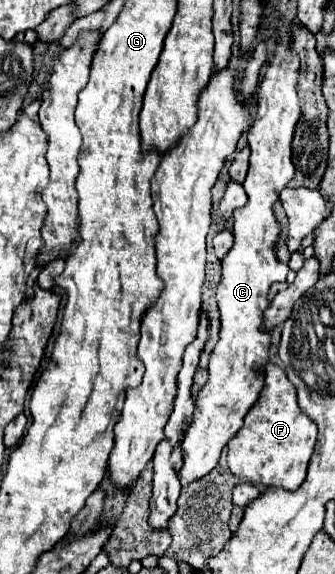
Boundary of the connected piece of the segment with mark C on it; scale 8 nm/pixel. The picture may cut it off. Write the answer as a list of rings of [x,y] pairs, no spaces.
[[[286,26],[276,30],[276,48],[274,48],[272,60],[268,64],[268,70],[266,70],[262,82],[258,84],[258,88],[254,92],[256,116],[254,116],[254,122],[248,130],[248,146],[252,150],[252,154],[250,154],[250,170],[248,170],[248,176],[244,180],[248,204],[244,208],[238,208],[232,216],[234,218],[234,248],[222,260],[222,280],[220,280],[218,294],[216,294],[216,302],[218,302],[220,316],[222,316],[220,340],[210,354],[210,364],[208,364],[210,380],[198,392],[194,422],[184,436],[184,464],[180,468],[180,484],[182,486],[188,486],[190,482],[204,478],[206,474],[210,474],[218,466],[218,458],[220,458],[222,448],[240,430],[246,412],[258,400],[260,390],[264,386],[264,378],[260,374],[256,374],[256,366],[264,366],[268,362],[268,348],[270,348],[270,334],[260,330],[260,326],[264,322],[264,310],[270,304],[266,294],[274,282],[284,282],[286,274],[288,274],[288,266],[282,264],[280,260],[276,260],[276,256],[274,256],[274,244],[278,240],[280,228],[278,228],[278,222],[274,218],[272,206],[278,200],[276,198],[278,190],[282,190],[294,176],[292,138],[294,138],[296,122],[300,118],[300,104],[298,104],[298,96],[296,96],[296,76],[298,76],[300,64],[296,60],[296,52],[290,52],[290,44],[292,44],[290,36],[292,36],[292,32]]]

